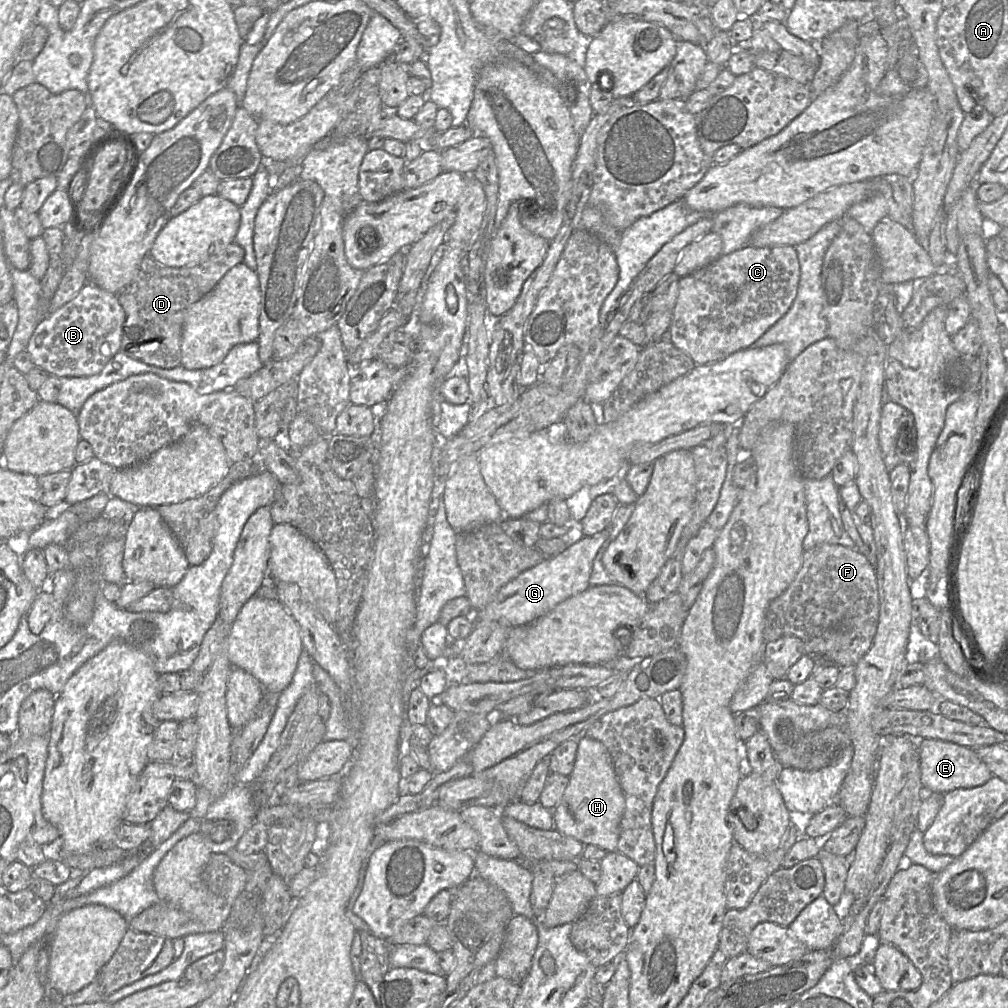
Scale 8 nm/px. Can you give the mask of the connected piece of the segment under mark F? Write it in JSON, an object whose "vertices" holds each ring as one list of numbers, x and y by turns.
{"vertices":[[855,512,854,520,864,548,858,550,839,544,822,543,804,551,802,565,794,580,769,604,763,631,766,643,784,636,796,636,806,643,806,653,822,656,839,667,856,665,868,652,879,621,879,591,875,570,877,548,872,526,862,522]]}

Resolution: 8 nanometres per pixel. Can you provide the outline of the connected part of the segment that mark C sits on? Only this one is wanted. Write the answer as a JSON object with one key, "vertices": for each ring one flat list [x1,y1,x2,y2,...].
{"vertices":[[745,246,722,255,713,263,680,278,676,304,672,310,669,341,687,353,696,365,716,362,739,350,751,347,783,317,794,302,800,280,800,263,795,246]]}

